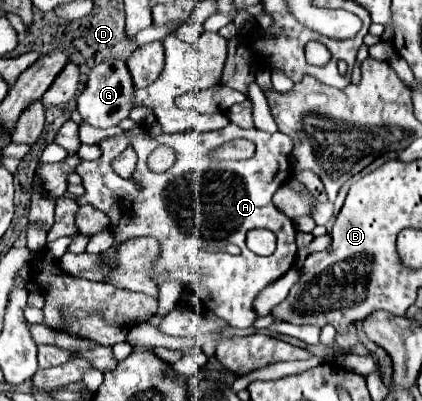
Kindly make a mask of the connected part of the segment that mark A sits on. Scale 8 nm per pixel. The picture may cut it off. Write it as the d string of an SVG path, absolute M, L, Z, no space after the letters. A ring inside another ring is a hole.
M229 124L221 130L213 130L213 132L199 132L199 130L187 130L187 132L177 132L177 134L159 134L155 138L149 138L145 134L143 126L125 130L119 136L107 138L103 142L99 142L99 148L103 150L103 156L95 162L87 162L81 160L79 166L75 168L75 172L83 178L83 186L85 186L85 196L77 198L77 204L89 204L97 210L101 210L103 214L109 216L109 230L113 232L115 240L113 246L101 256L101 264L97 266L97 270L89 270L83 274L77 274L77 278L85 278L85 280L95 280L95 282L107 282L107 276L117 268L117 246L123 244L125 240L137 238L137 236L149 236L155 238L159 242L159 254L153 262L153 280L157 286L161 286L165 280L175 280L183 286L183 292L179 296L179 300L183 304L191 302L191 294L193 296L203 296L203 306L199 304L199 308L203 310L211 310L213 314L217 314L219 318L223 318L229 326L235 328L249 328L253 324L253 320L257 318L255 310L253 310L253 300L255 296L271 282L275 282L277 278L281 278L295 262L295 226L293 220L287 218L281 210L277 210L271 202L273 194L277 188L281 188L289 178L291 178L291 150L293 150L293 140L289 140L289 136L275 132L263 132L257 128L251 130L243 130L235 124ZM233 140L251 140L255 144L255 154L249 160L215 160L211 158L211 154L223 146L225 142L233 142ZM159 144L169 144L177 158L175 164L161 174L155 174L147 168L147 156L155 150L155 146ZM125 148L133 148L139 156L137 160L137 168L131 180L123 180L121 176L117 176L111 168L111 162L125 150ZM143 182L143 190L137 190L137 184ZM253 228L267 228L277 236L277 250L271 256L255 256L251 250L247 250L245 246L245 234ZM227 246L237 246L239 254L231 254L227 250Z

